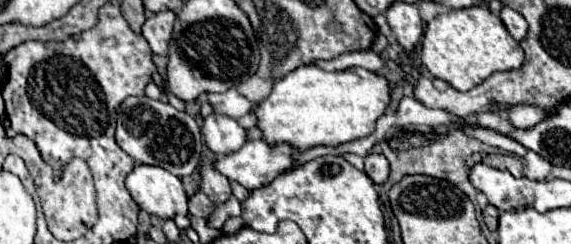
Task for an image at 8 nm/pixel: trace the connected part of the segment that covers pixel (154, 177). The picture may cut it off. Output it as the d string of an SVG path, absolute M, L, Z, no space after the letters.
M136 164L126 176L126 188L134 202L148 214L164 220L176 214L188 214L186 192L180 178L160 166Z

